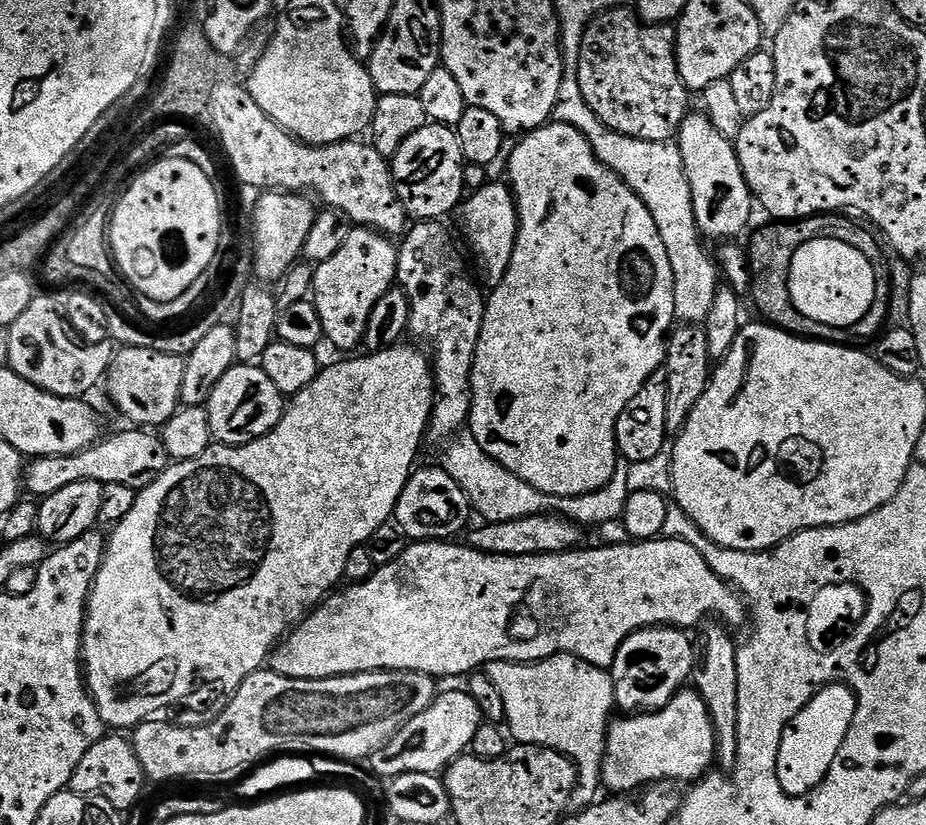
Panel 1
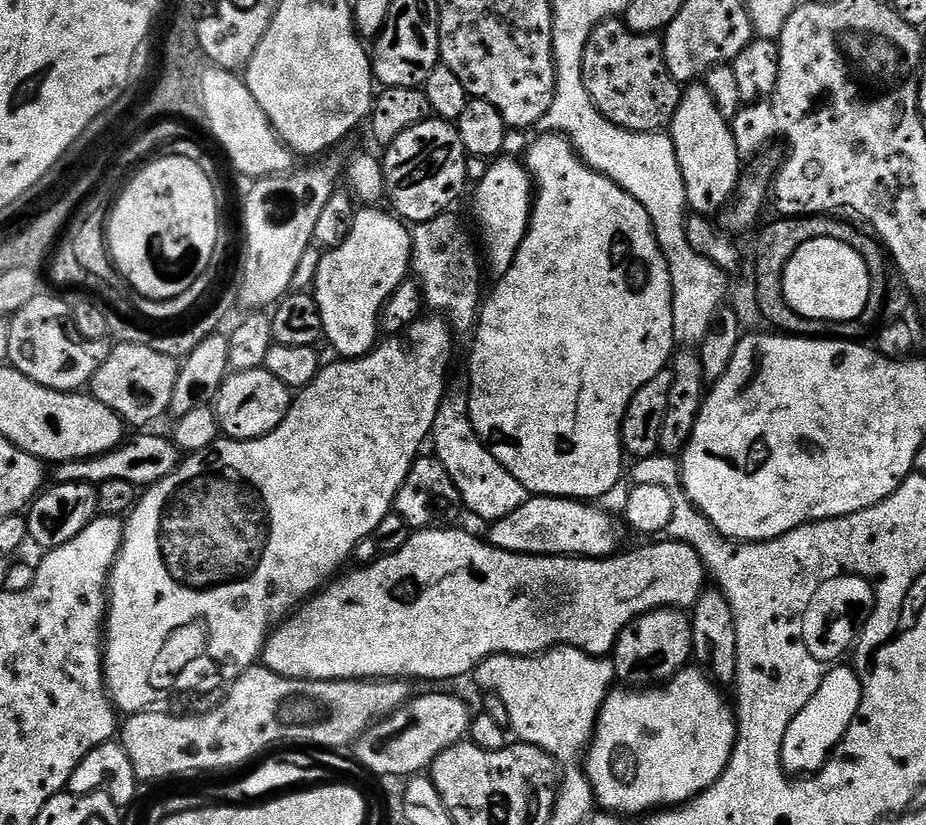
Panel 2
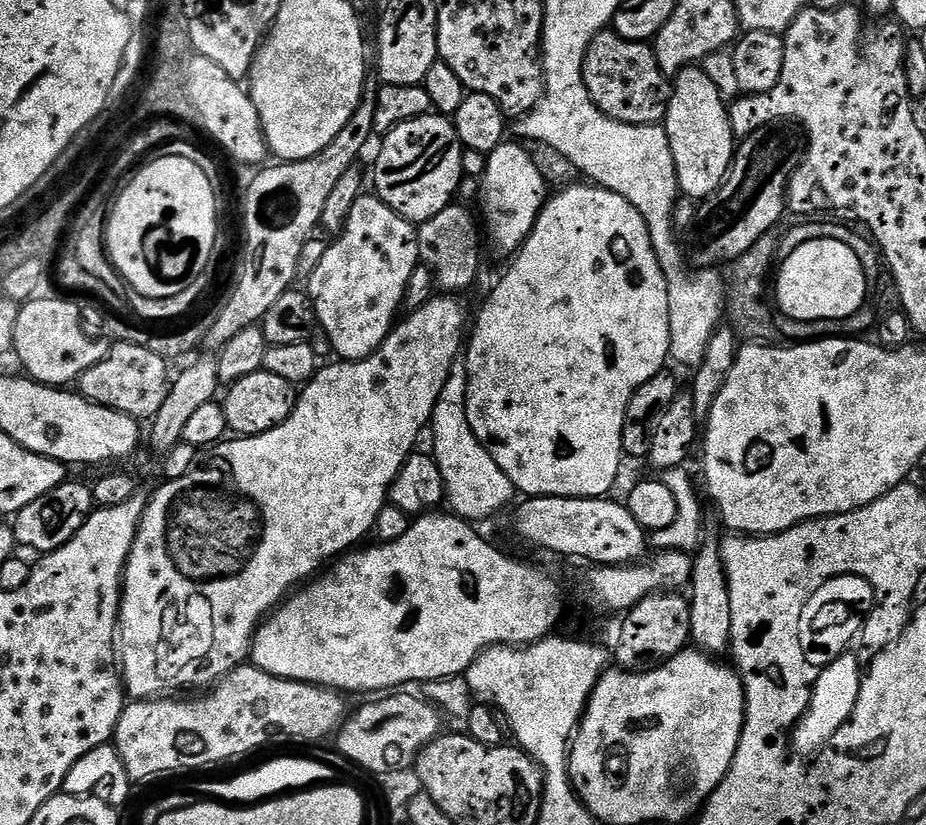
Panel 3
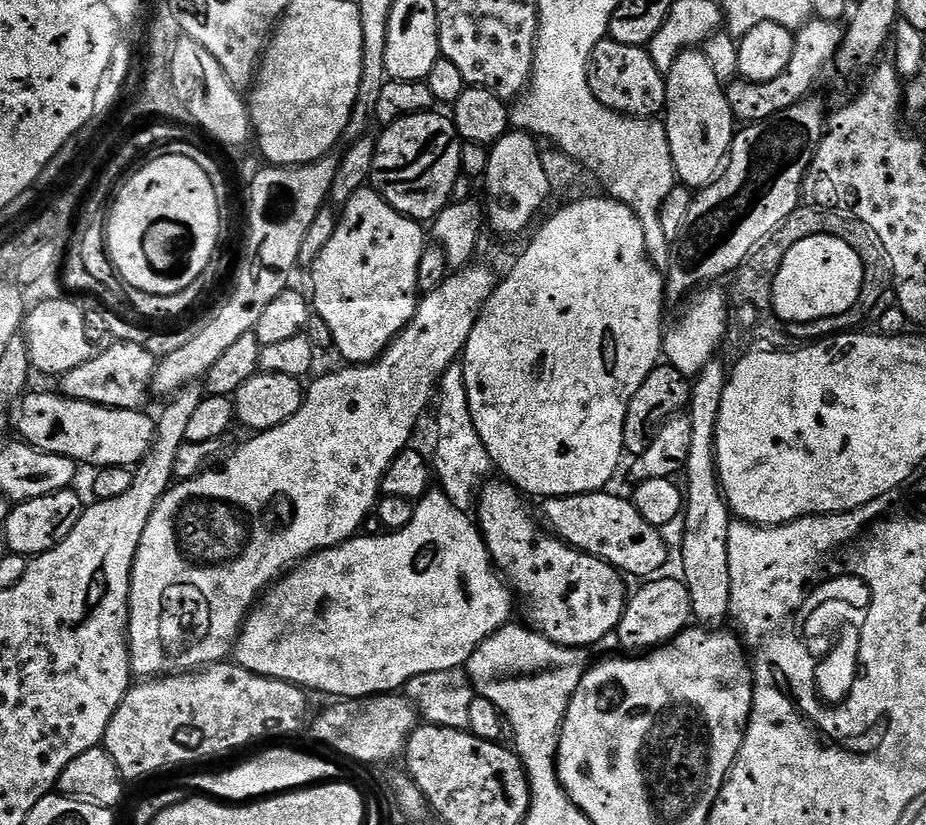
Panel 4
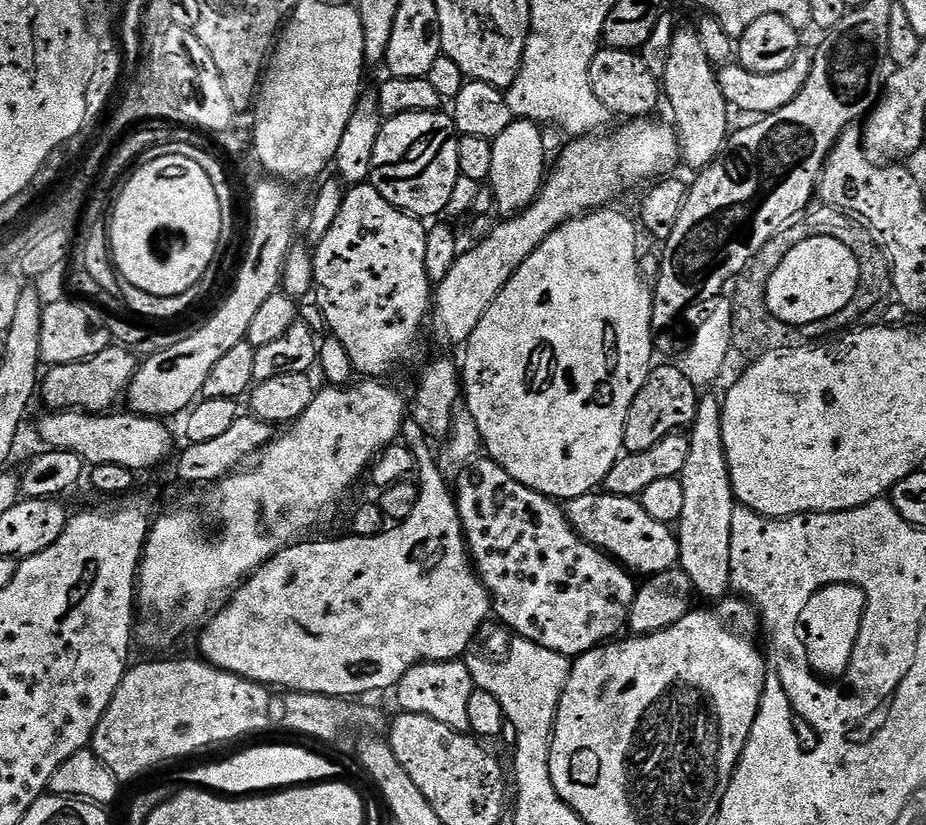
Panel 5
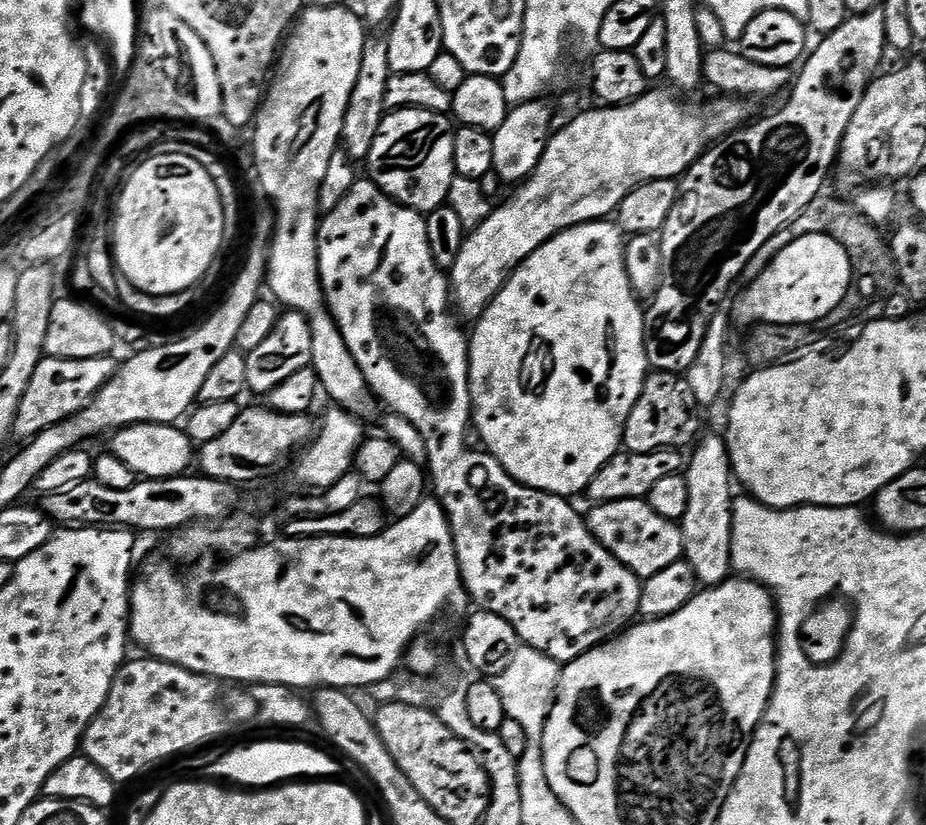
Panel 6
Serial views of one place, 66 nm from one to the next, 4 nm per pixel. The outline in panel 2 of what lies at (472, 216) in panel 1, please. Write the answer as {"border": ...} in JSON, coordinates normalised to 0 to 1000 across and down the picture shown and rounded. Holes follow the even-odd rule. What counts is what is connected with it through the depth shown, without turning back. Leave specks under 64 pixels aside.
{"border":[[[540,192],[535,196],[528,198],[525,216],[516,219],[513,224],[514,234],[510,238],[510,252],[514,256],[514,267],[523,275],[524,281],[521,310],[525,316],[526,324],[527,320],[531,324],[532,336],[536,337],[544,335],[546,327],[551,327],[551,322],[564,298],[566,285],[570,281],[570,268],[575,265],[575,250],[577,246],[577,219],[570,212],[569,202],[563,195],[560,199],[557,194],[544,193]]]}

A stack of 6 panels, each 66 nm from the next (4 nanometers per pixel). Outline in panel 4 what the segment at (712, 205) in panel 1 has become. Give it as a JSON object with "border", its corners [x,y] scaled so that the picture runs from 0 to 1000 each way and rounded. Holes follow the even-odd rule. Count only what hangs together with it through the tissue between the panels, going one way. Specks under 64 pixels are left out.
{"border":[[[744,61],[728,70],[728,80],[724,80],[719,88],[717,103],[719,124],[715,149],[724,172],[730,217],[741,228],[763,228],[778,212],[797,155],[786,122],[783,98],[771,90],[759,61]]]}

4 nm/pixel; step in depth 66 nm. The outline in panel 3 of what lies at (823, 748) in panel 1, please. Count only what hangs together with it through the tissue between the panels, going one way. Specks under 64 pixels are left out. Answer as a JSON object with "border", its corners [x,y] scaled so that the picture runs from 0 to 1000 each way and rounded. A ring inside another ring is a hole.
{"border":[[[920,790],[907,794],[901,802],[884,811],[877,832],[876,851],[853,890],[854,908],[866,916],[879,916],[887,907],[897,901],[900,890],[920,868],[925,855],[927,839],[930,836],[932,819],[928,796]]]}

